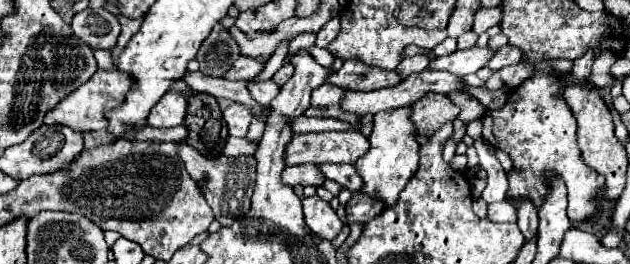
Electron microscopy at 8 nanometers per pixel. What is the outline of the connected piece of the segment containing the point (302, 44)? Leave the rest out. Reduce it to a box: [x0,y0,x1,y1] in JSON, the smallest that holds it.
[283,32,317,65]

